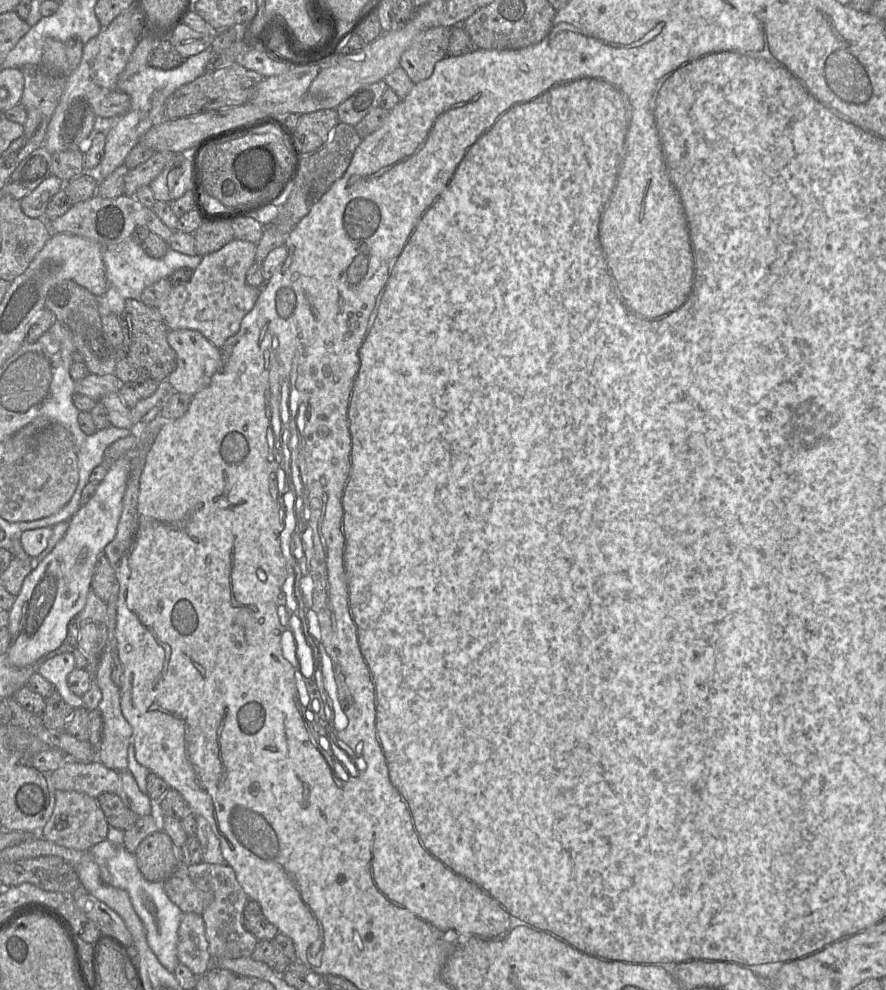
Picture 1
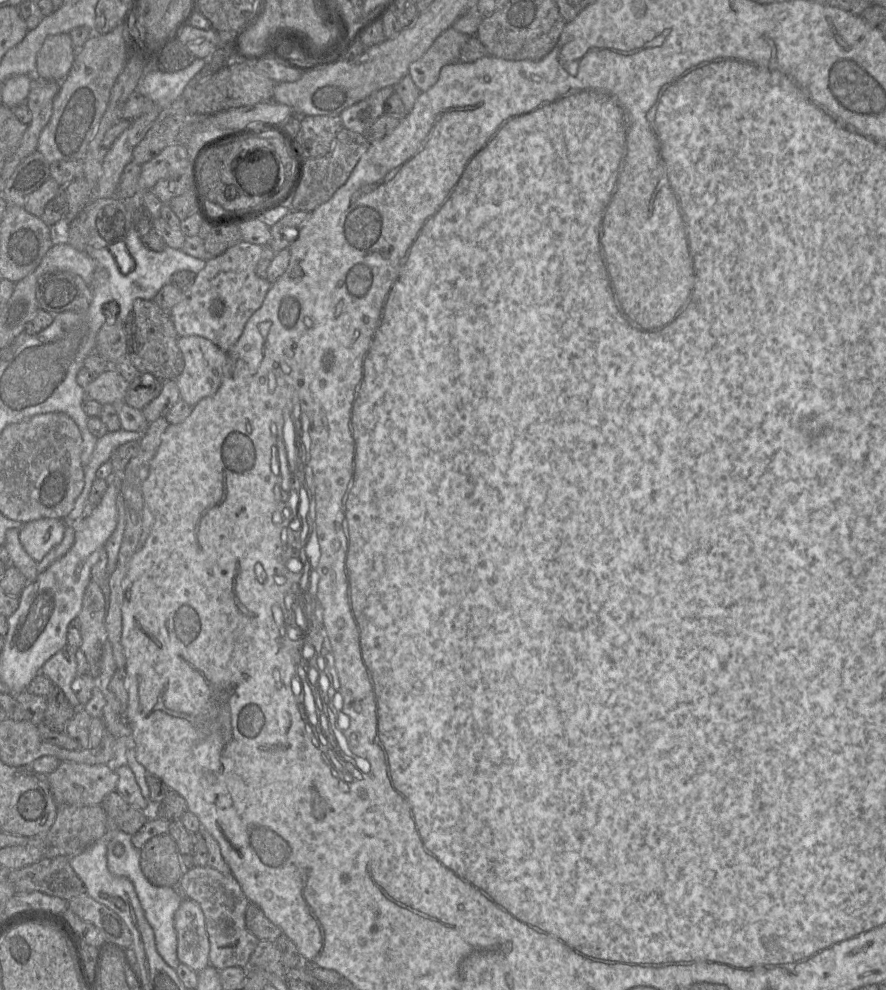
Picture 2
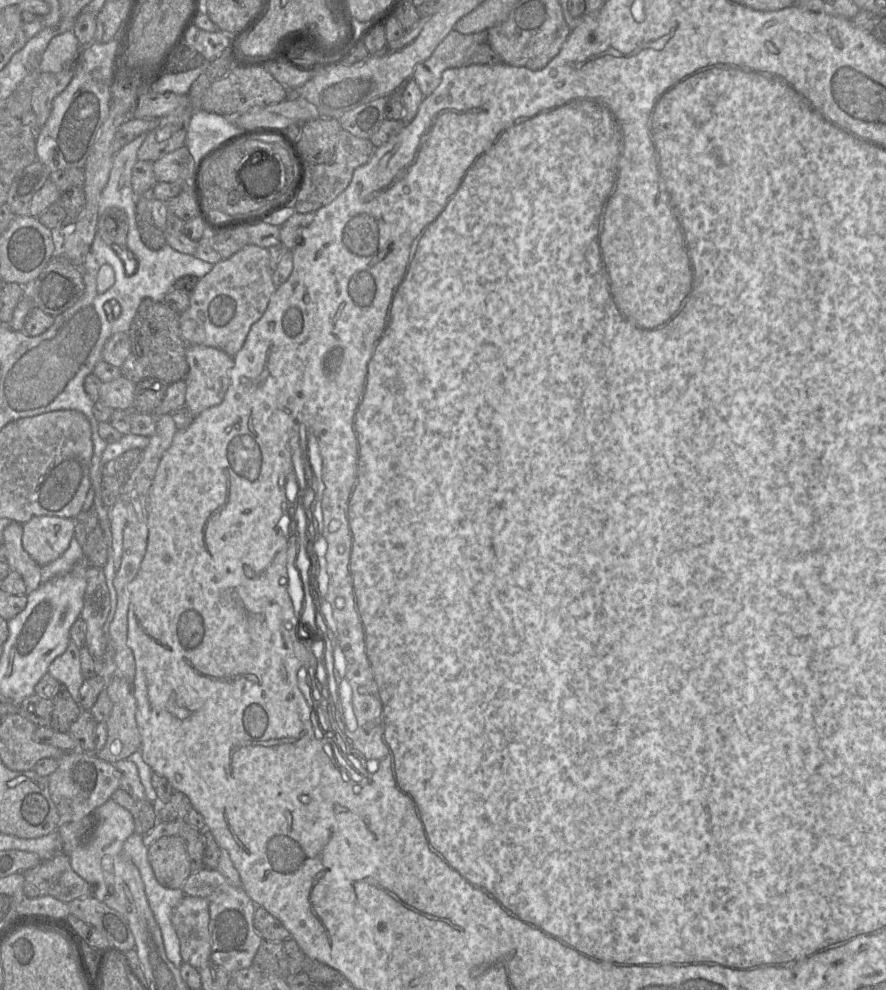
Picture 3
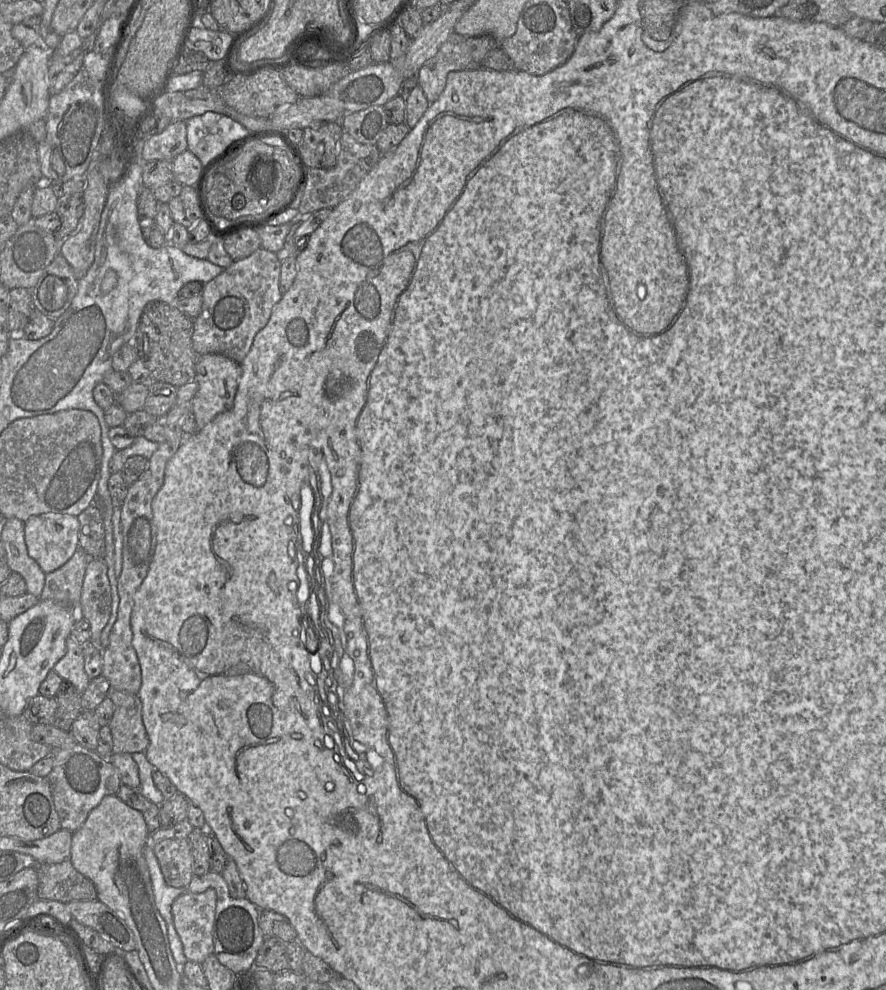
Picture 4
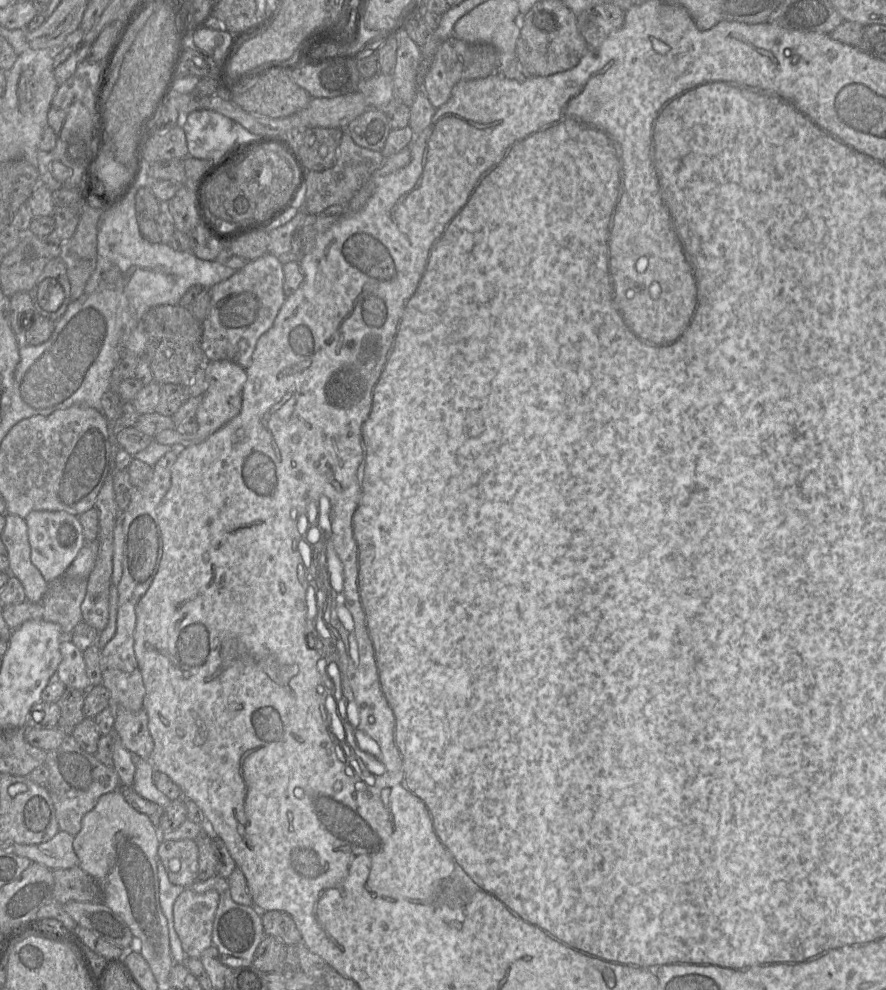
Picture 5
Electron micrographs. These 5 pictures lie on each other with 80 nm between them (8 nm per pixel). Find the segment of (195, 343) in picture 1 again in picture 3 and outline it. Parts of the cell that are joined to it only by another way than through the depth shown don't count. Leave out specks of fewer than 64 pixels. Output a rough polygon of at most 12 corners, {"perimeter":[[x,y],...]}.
{"perimeter":[[188,344],[185,404],[197,416],[223,401],[234,361]]}

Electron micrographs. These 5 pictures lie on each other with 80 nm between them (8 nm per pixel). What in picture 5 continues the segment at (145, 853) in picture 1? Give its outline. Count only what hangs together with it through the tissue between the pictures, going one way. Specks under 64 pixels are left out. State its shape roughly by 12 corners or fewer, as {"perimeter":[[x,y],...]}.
{"perimeter":[[162,840],[158,857],[173,885],[197,881],[195,840]]}

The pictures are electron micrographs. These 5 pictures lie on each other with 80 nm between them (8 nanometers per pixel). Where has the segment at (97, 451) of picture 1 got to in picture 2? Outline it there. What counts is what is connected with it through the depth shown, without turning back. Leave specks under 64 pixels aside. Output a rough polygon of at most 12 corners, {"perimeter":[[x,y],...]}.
{"perimeter":[[124,429],[97,440],[84,467],[84,488],[89,492],[96,471],[109,461],[113,451],[129,441],[140,441],[143,433]]}

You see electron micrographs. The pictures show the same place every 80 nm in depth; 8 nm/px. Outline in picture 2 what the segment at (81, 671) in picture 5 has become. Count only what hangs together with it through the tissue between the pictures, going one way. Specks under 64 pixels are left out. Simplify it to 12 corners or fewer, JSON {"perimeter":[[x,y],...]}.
{"perimeter":[[66,645],[40,673],[59,687],[77,709],[71,688],[78,675],[76,650]]}

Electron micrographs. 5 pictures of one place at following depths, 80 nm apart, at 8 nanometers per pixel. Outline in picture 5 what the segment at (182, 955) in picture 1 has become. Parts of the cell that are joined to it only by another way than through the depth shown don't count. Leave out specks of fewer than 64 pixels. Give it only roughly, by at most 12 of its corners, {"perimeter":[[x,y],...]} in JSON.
{"perimeter":[[185,888],[174,928],[188,958],[212,946],[217,891]]}

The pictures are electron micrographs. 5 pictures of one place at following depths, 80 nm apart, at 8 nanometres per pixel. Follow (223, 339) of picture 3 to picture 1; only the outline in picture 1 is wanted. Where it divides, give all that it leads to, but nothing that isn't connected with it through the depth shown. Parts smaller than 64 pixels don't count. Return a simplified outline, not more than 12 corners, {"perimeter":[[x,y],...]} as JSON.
{"perimeter":[[255,243],[202,256],[157,307],[169,330],[219,349],[261,292]]}

